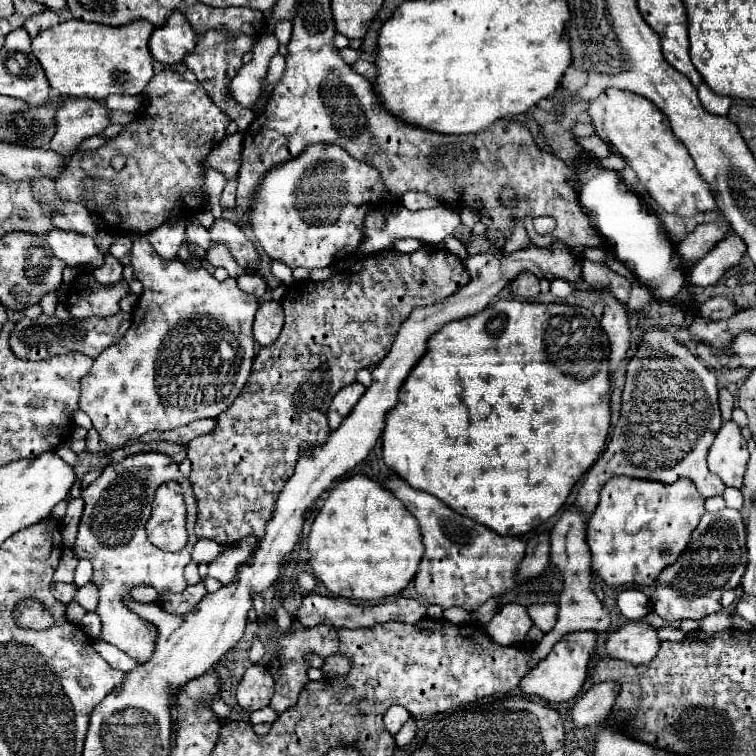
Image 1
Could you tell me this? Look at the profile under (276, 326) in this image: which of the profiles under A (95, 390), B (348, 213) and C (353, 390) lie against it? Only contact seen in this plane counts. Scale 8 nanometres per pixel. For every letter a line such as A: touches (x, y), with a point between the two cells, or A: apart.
A: touches (253, 322)
B: apart
C: apart

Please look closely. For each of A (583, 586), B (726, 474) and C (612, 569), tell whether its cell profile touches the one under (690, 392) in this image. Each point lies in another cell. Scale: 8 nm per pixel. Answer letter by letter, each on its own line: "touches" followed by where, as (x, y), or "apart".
A: touches (580, 511)
B: touches (706, 458)
C: touches (648, 479)

